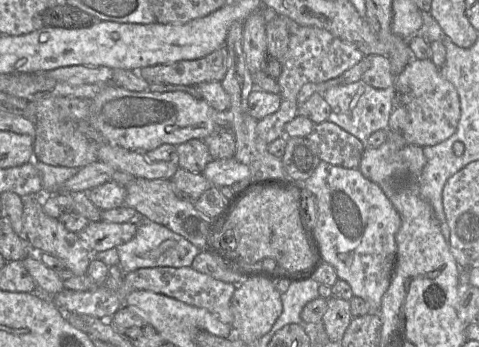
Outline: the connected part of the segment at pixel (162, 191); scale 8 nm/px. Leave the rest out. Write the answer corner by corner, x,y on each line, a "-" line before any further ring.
135,178
125,188
127,195
124,204
134,208
145,221
161,224
187,239
199,250
204,250
209,219
196,210
194,203
177,196
170,180

